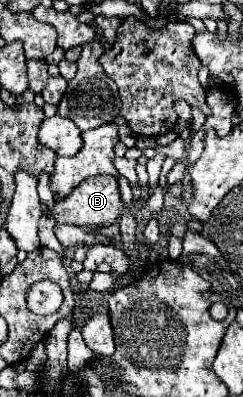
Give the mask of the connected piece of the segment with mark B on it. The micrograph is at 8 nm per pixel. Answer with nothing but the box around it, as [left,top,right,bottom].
[51,175,123,227]

